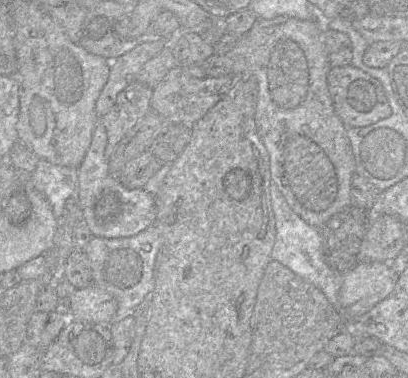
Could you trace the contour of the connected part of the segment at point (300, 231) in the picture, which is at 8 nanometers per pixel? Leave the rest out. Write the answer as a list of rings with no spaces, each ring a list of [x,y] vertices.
[[[272,180],[270,195],[276,226],[276,238],[271,252],[271,260],[278,261],[296,275],[320,289],[327,300],[340,312],[339,292],[344,274],[332,270],[325,262],[320,232],[307,224],[290,208]]]

